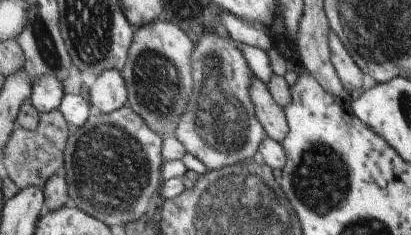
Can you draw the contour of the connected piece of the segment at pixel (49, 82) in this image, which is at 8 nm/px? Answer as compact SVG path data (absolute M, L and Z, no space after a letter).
M42 75L31 79L31 93L29 103L40 113L57 110L61 97L63 97L63 85L51 75Z

